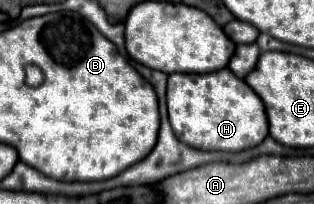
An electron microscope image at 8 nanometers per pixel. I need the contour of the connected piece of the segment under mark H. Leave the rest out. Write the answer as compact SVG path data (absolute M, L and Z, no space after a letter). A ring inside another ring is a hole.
M228 69L206 75L174 73L168 77L166 97L172 131L188 147L238 153L260 145L268 135L262 99L242 79L234 79Z

